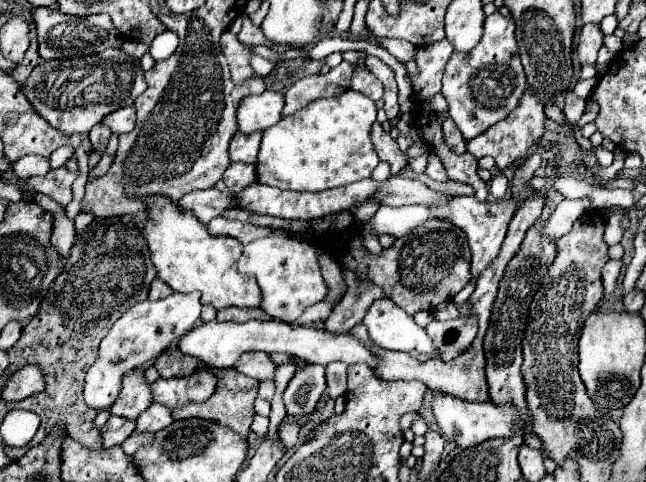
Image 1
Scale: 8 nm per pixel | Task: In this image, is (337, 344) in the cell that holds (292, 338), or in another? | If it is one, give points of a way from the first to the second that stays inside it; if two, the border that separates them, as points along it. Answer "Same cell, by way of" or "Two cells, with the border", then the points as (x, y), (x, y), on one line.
Same cell, by way of (314, 343)

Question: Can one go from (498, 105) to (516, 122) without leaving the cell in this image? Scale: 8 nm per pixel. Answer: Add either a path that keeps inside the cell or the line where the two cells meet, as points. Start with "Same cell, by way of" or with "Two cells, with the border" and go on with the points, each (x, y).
Two cells, with the border (468, 142), (487, 131), (495, 123), (500, 123), (503, 119), (506, 119), (511, 114), (511, 111), (517, 108), (523, 93), (528, 88)

